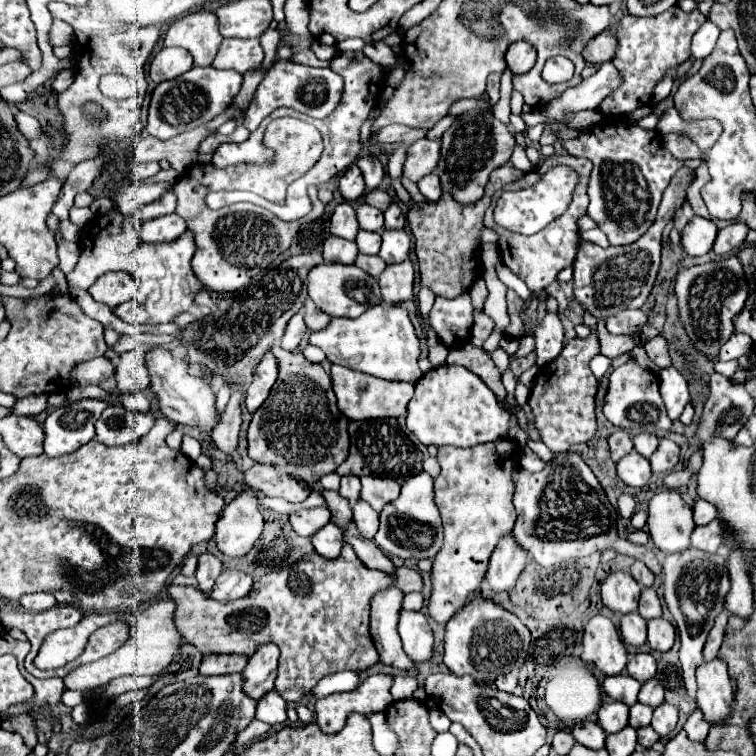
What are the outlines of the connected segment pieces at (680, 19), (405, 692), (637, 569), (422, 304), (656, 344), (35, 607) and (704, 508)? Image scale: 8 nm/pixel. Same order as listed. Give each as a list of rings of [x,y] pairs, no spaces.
[[[673,6],[653,18],[635,18],[633,14],[621,18],[617,26],[617,52],[611,62],[621,72],[623,82],[611,96],[607,96],[599,104],[599,110],[617,116],[631,114],[631,110],[649,104],[653,88],[665,76],[665,70],[669,66],[683,64],[687,58],[691,58],[691,38],[703,22],[705,16],[697,8],[693,12],[683,12],[679,6]]]
[[[399,674],[393,678],[393,686],[391,686],[391,694],[393,694],[393,700],[407,700],[411,698],[413,690],[417,688],[417,678],[413,674]]]
[[[635,560],[633,566],[631,566],[631,576],[641,584],[641,586],[653,586],[653,572],[641,562],[641,560]]]
[[[421,288],[421,292],[417,294],[417,298],[419,298],[419,312],[421,312],[423,320],[429,324],[429,312],[431,312],[431,308],[433,308],[435,296],[433,296],[433,292],[431,292],[431,290]]]
[[[663,336],[649,338],[645,342],[645,350],[647,350],[647,356],[661,369],[668,368],[672,365],[667,338],[663,338]]]
[[[25,594],[19,602],[29,612],[43,612],[43,610],[49,610],[51,606],[57,604],[51,594]]]
[[[695,502],[693,506],[693,520],[697,526],[703,526],[703,524],[709,524],[711,520],[715,520],[717,512],[715,512],[715,506],[707,504],[707,502]]]

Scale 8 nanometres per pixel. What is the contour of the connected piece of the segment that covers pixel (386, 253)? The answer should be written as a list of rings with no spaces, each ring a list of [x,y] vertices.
[[[383,228],[381,232],[383,244],[381,244],[381,252],[379,256],[387,262],[387,264],[395,264],[395,262],[403,262],[409,258],[409,236],[405,230],[393,230],[393,228]]]

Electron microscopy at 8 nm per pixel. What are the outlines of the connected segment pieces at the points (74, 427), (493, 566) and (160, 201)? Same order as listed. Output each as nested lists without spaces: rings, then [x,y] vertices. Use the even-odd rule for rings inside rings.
[[[79,400],[63,404],[53,410],[45,428],[45,454],[63,456],[75,452],[79,446],[95,438],[95,422],[101,418],[103,410],[115,406],[113,400]]]
[[[505,534],[499,544],[495,546],[491,560],[489,560],[489,570],[487,570],[487,580],[495,592],[505,592],[511,590],[517,582],[517,576],[527,564],[527,552],[517,544],[513,534]]]
[[[167,190],[161,198],[157,198],[155,202],[143,206],[139,210],[139,218],[145,222],[145,220],[151,220],[151,218],[157,218],[157,216],[165,216],[165,214],[171,214],[175,212],[177,208],[177,196],[173,190]]]

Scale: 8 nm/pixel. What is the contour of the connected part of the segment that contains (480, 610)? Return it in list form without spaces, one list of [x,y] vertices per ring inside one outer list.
[[[477,596],[463,608],[459,608],[447,622],[443,662],[449,666],[451,672],[459,676],[469,674],[475,680],[491,682],[499,674],[507,674],[513,668],[519,668],[525,662],[527,652],[515,650],[529,650],[529,644],[531,634],[515,614],[505,610],[501,604],[495,604],[493,600]]]

